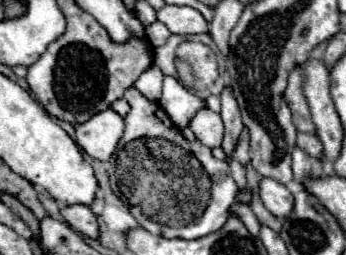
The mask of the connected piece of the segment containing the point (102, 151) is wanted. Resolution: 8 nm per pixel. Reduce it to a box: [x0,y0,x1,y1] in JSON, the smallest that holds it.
[76,110,122,160]

